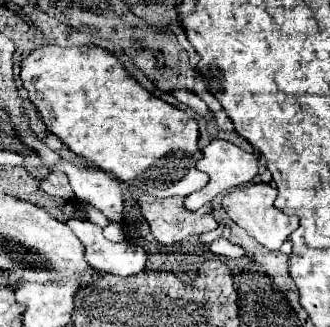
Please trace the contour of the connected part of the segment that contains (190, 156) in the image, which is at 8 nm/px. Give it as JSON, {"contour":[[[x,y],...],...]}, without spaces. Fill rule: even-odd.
{"contour":[[[95,45],[39,47],[23,59],[21,81],[47,129],[93,165],[79,167],[61,159],[49,169],[63,171],[75,195],[97,207],[109,221],[123,219],[121,181],[157,197],[187,197],[209,181],[195,167],[203,155],[197,145],[197,121],[143,89],[109,49]]]}

